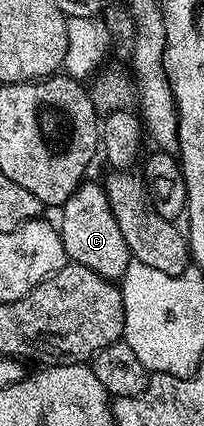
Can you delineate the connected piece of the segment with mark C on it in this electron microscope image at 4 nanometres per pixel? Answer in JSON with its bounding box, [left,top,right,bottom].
[59,180,131,280]

